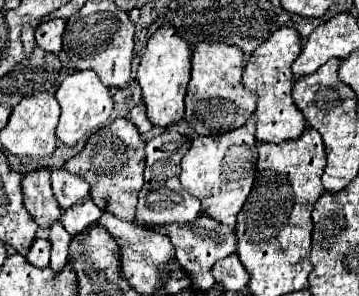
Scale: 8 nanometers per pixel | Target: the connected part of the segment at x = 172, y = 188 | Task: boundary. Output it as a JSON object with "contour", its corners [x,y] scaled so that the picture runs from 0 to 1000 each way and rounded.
{"contour":[[[468,436],[407,483],[401,632],[390,639],[390,659],[384,659],[384,706],[379,706],[379,747],[373,747],[396,774],[429,780],[435,767],[462,767],[479,753],[518,760],[518,753],[535,753],[535,740],[546,740],[546,726],[557,720],[552,672],[518,652],[501,625],[501,537],[524,510],[524,490],[529,476],[485,436]]]}

